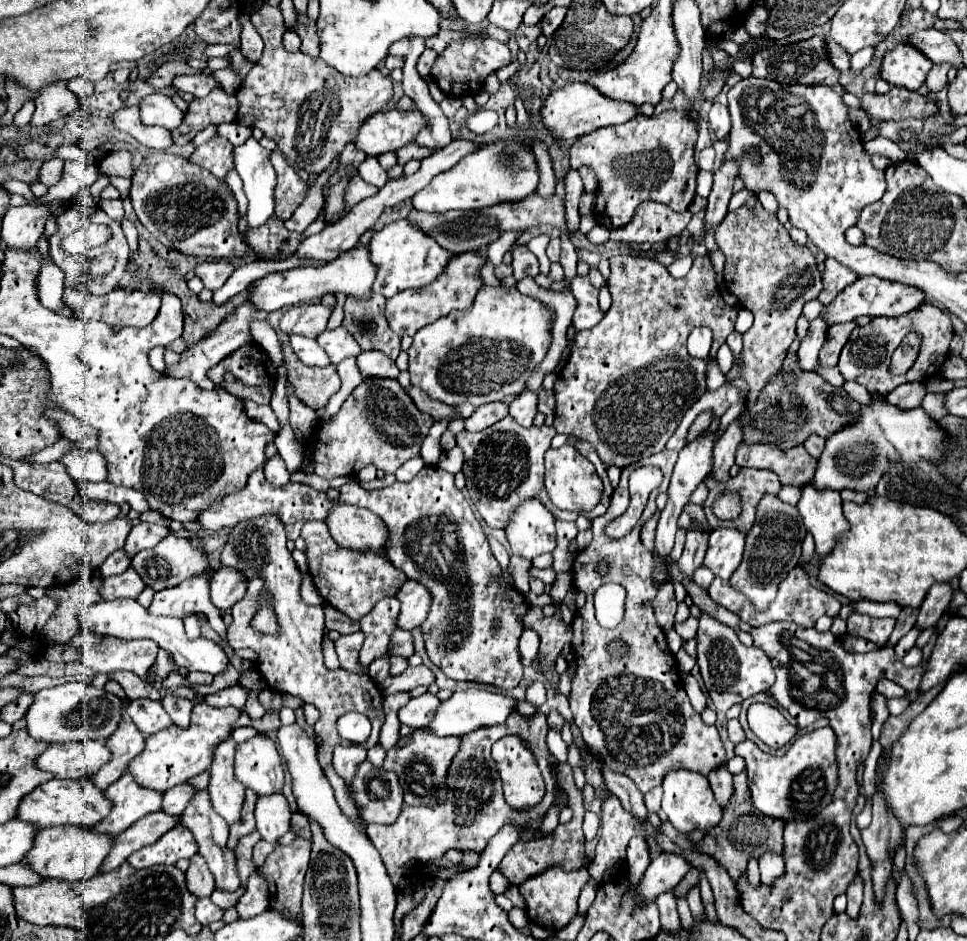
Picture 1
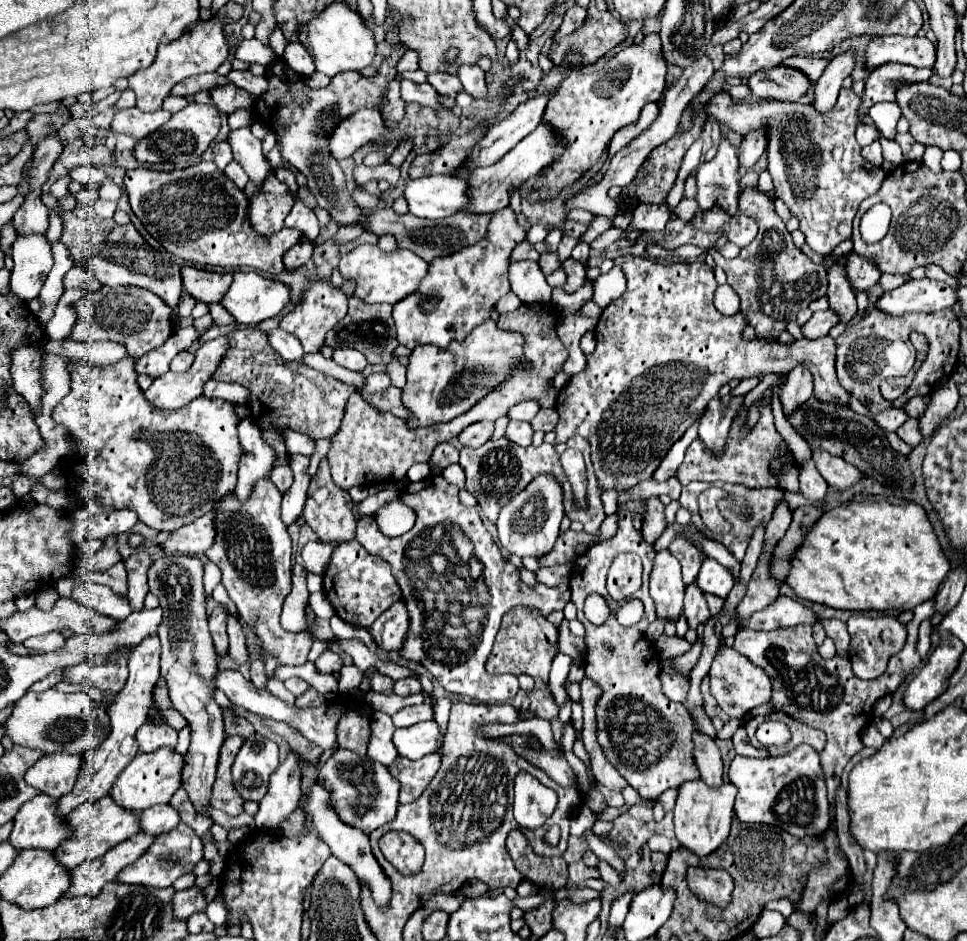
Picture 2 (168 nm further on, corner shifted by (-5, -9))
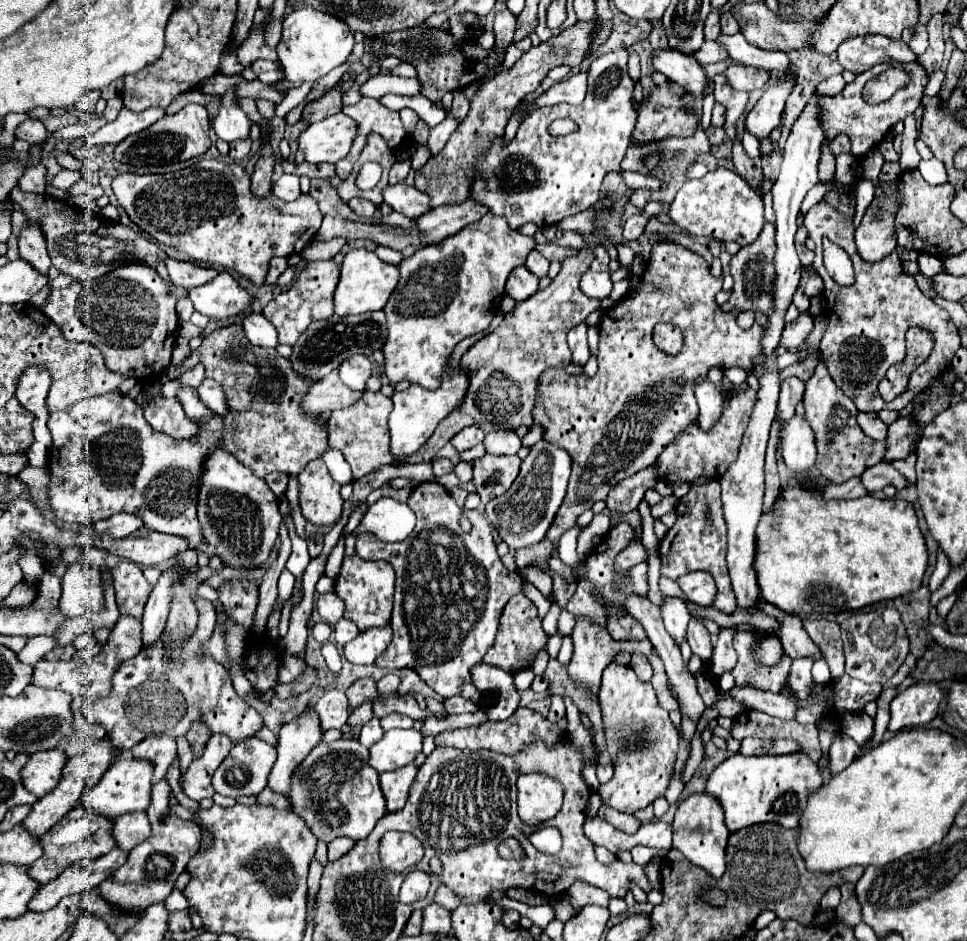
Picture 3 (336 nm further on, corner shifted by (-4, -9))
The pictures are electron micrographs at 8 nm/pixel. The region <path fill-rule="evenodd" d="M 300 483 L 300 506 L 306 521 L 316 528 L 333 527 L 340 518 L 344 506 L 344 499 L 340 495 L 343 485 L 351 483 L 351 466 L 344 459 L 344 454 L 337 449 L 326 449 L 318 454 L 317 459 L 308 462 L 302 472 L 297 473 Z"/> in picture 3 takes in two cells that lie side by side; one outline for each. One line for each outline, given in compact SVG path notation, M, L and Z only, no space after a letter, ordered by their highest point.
M326 449L318 454L317 459L326 464L335 482L340 485L351 483L351 466L344 459L344 454L337 449Z
M319 459L308 462L297 476L299 504L306 521L320 529L333 527L342 518L344 499L340 490L343 485L334 481L326 464Z

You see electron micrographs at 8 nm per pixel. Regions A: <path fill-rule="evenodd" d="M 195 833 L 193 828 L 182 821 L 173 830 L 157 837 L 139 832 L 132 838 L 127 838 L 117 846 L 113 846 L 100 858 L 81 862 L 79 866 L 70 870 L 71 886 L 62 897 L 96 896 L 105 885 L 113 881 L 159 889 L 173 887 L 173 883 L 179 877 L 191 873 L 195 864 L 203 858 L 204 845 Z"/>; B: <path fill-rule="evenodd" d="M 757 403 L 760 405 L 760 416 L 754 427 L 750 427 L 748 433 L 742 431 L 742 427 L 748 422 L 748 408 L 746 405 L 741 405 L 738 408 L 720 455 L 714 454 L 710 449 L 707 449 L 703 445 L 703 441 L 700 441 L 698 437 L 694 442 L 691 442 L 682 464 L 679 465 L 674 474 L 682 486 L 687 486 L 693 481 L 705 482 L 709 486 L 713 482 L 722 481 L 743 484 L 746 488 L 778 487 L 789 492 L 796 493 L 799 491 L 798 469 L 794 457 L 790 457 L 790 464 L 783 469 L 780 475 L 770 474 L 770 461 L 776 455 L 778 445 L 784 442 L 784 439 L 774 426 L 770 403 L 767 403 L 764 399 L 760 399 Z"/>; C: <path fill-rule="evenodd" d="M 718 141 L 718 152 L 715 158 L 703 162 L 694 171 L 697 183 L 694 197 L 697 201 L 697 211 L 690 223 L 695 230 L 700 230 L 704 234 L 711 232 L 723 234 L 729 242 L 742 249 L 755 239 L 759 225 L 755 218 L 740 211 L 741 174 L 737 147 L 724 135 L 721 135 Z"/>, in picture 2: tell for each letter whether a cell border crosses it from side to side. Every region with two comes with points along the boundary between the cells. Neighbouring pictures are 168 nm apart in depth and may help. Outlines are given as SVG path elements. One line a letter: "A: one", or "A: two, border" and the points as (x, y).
A: two, border (154, 837), (145, 851), (117, 875), (116, 880)
B: one
C: one

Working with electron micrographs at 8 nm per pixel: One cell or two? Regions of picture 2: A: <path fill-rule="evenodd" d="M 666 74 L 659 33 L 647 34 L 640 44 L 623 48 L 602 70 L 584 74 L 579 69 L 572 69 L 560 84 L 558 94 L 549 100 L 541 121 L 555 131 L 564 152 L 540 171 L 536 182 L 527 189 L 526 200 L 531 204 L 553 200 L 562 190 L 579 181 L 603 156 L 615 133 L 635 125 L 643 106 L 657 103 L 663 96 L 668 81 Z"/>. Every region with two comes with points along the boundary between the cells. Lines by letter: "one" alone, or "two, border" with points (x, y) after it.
A: one

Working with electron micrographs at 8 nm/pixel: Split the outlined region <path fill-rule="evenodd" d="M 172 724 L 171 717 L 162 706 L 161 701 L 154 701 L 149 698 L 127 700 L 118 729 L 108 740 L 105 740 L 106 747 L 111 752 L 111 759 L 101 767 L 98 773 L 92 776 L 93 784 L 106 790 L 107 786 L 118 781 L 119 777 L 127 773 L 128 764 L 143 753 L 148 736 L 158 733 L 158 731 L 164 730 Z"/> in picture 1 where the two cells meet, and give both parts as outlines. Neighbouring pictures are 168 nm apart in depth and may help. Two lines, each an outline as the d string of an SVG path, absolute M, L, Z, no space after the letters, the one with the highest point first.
M149 698L127 700L124 711L131 717L131 721L140 729L145 738L173 724L161 701Z
M124 711L118 729L105 740L106 747L111 752L111 759L92 776L93 784L106 790L107 786L118 781L119 777L127 773L128 764L143 753L146 741L147 738Z

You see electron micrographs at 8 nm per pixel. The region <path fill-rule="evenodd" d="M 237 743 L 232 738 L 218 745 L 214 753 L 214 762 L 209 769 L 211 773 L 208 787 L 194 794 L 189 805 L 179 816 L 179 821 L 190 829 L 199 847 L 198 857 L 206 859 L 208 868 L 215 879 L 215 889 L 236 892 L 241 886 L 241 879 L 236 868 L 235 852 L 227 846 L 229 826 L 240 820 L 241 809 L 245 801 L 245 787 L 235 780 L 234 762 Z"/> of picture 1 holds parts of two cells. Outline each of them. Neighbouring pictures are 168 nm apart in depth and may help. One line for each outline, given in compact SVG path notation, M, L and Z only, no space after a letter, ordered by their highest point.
M232 738L218 745L214 753L214 762L207 792L214 812L228 823L228 826L240 820L241 809L245 801L245 787L235 780L234 762L237 743Z
M206 788L194 794L194 798L191 798L189 805L179 816L179 821L190 829L192 835L194 835L194 840L196 840L196 844L199 847L198 857L206 859L208 868L215 879L215 889L236 892L241 886L241 879L236 868L235 852L231 851L227 846L229 826L223 820L223 817L214 812Z

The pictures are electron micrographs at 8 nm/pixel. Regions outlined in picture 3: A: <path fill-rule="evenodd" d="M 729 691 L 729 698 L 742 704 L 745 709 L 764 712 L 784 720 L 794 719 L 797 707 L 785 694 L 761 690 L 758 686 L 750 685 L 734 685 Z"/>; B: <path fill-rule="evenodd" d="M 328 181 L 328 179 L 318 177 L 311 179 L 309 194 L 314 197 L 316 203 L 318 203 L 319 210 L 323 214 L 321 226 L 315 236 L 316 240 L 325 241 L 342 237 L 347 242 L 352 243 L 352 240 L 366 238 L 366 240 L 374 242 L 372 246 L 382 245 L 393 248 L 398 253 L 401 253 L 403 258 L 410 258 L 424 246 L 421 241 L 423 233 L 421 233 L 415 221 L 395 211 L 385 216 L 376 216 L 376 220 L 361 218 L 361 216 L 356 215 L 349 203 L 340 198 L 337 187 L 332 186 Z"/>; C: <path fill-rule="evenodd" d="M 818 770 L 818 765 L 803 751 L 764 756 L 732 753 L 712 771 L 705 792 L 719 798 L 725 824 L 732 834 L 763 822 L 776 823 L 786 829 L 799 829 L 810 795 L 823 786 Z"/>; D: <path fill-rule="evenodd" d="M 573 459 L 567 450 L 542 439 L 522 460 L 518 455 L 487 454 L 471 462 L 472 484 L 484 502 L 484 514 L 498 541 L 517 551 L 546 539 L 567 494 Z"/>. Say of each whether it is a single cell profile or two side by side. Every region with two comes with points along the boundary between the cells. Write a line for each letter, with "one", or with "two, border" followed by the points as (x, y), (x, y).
A: one
B: one
C: one
D: two, border (522, 460), (519, 472), (508, 489), (493, 497), (486, 504)

